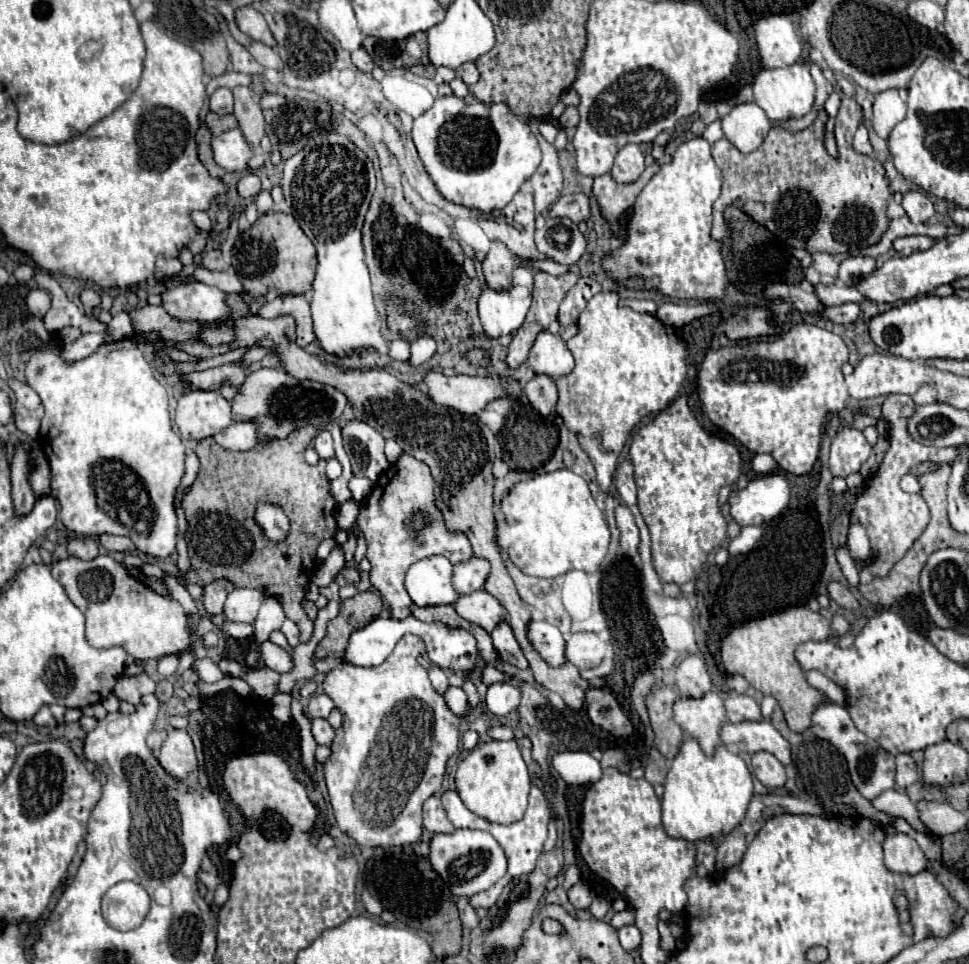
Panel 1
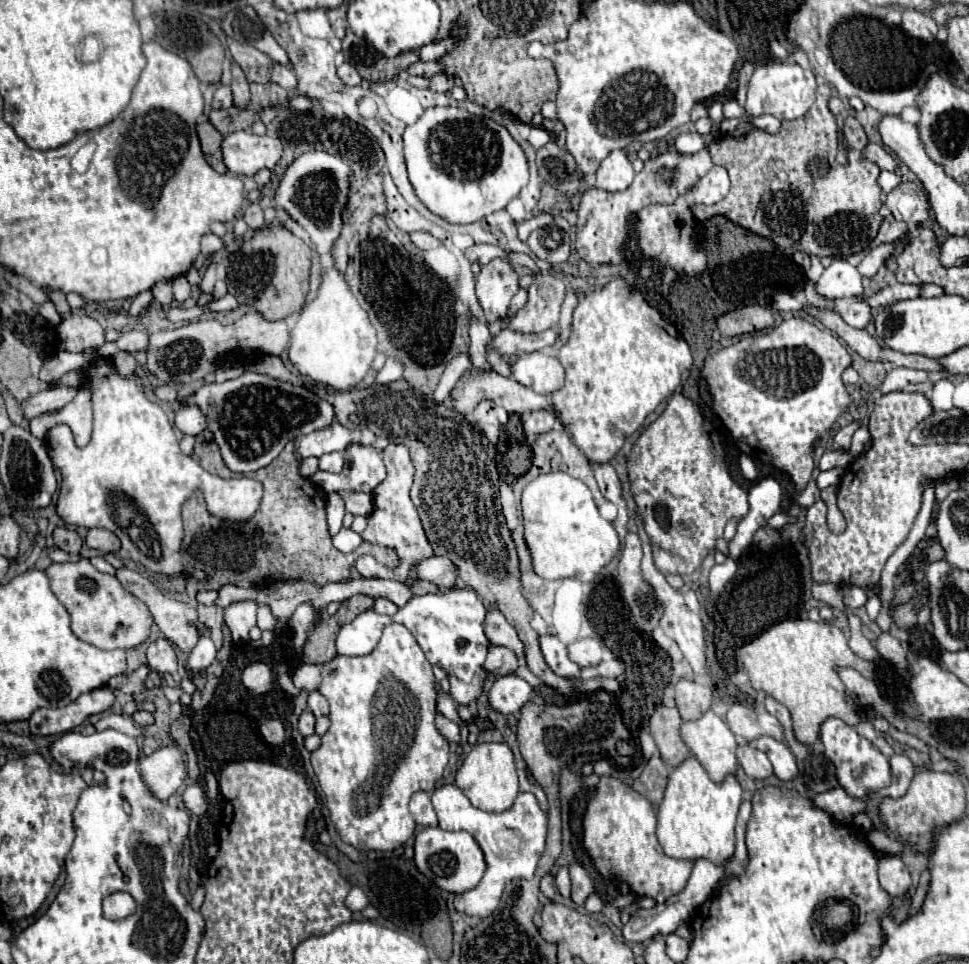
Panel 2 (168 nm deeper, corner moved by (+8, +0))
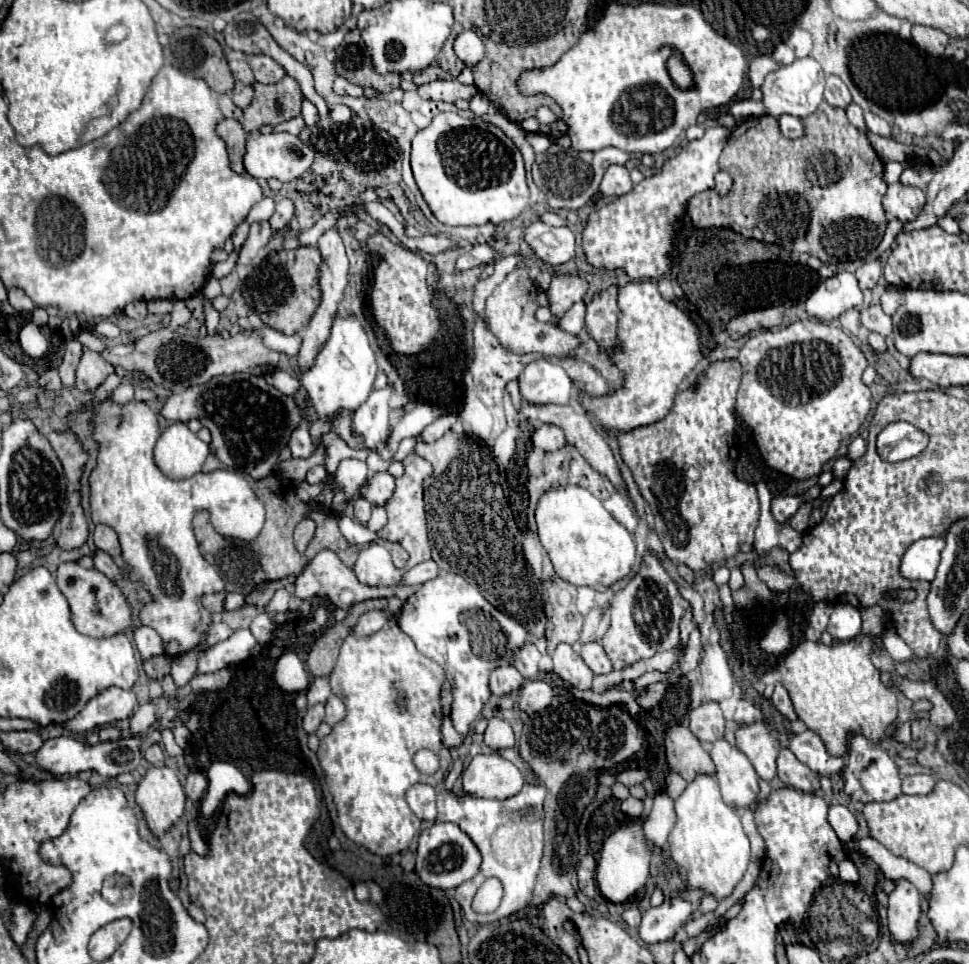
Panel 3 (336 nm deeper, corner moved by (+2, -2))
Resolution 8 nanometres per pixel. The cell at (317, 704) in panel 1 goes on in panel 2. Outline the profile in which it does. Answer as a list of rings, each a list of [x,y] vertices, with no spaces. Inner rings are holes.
[[[312,692],[308,696],[308,708],[310,712],[314,712],[314,716],[326,716],[328,714],[328,700],[320,694],[320,692]]]

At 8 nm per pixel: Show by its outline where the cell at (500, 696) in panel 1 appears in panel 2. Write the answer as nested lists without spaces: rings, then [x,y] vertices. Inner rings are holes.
[[[516,674],[496,678],[490,690],[490,706],[502,714],[518,712],[534,696],[534,688]]]

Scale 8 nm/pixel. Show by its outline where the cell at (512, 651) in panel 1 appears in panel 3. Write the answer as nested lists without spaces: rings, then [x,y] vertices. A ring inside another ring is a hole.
[[[512,664],[498,666],[490,674],[490,690],[496,696],[504,696],[508,692],[516,692],[516,690],[520,690],[522,684],[524,684],[524,676]]]

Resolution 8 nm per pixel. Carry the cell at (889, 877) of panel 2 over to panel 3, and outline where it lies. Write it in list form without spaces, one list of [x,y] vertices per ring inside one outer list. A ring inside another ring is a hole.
[[[896,880],[896,888],[890,892],[888,926],[890,934],[900,944],[910,944],[918,934],[920,916],[920,892],[908,880]]]

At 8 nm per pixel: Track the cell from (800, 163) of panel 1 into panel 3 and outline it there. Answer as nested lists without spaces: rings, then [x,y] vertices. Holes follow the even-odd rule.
[[[822,102],[820,110],[804,120],[804,136],[796,140],[780,136],[776,118],[772,116],[748,118],[746,122],[738,124],[730,134],[726,148],[722,150],[720,168],[732,174],[734,190],[732,194],[720,198],[720,202],[698,202],[698,196],[688,200],[688,214],[698,228],[732,228],[746,238],[778,244],[786,252],[808,252],[820,258],[824,264],[866,258],[884,236],[884,164],[866,136],[850,124],[846,112],[842,108],[830,106],[828,102]]]

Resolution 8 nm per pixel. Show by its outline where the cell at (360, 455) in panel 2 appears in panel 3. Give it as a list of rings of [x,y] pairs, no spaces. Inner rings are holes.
[[[374,472],[360,488],[360,496],[366,498],[370,504],[384,506],[384,502],[394,492],[394,478],[388,472]]]

